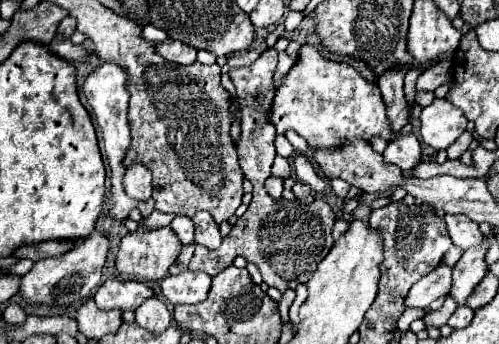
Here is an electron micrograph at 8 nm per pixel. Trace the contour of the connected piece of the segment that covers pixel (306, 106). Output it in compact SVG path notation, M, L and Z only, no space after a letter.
M310 44L300 48L296 64L282 80L282 88L272 100L270 122L276 126L278 134L290 128L296 130L314 150L332 148L346 138L392 138L380 88L366 82L352 66L324 60Z

